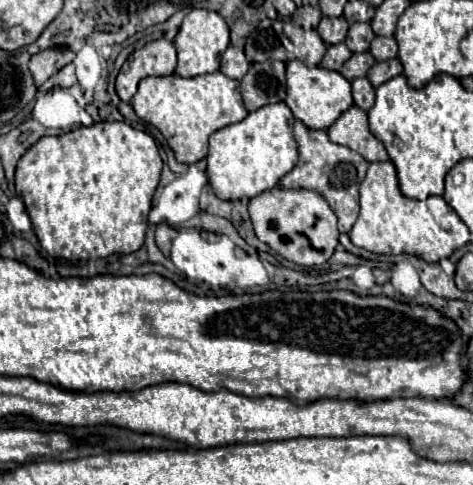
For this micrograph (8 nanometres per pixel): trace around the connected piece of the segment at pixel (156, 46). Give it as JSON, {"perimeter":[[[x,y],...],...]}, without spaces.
{"perimeter":[[[158,39],[136,49],[122,65],[116,77],[116,93],[122,101],[130,101],[140,79],[148,75],[172,75],[176,69],[176,49],[168,39]]]}

